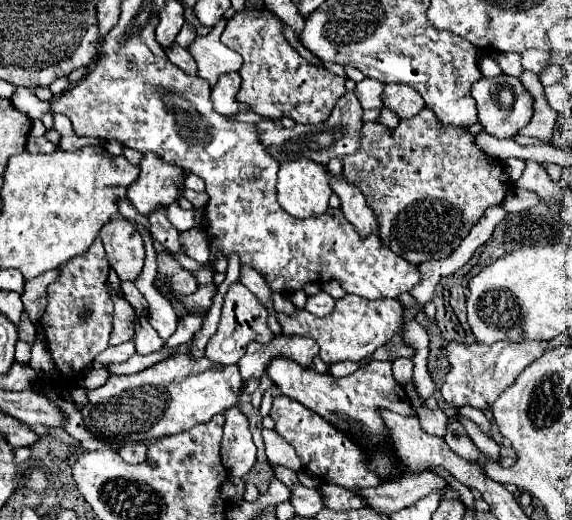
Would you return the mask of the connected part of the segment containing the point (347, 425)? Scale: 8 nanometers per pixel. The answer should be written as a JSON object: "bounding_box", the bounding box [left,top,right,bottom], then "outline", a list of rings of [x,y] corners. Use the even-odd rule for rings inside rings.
{"bounding_box":[266,359,412,475],"outline":[[[274,359],[270,367],[266,367],[266,375],[278,385],[278,389],[324,417],[328,423],[332,423],[336,429],[346,431],[350,437],[358,439],[360,445],[370,445],[372,457],[370,457],[370,469],[374,469],[380,475],[390,473],[390,467],[396,467],[396,457],[390,451],[390,445],[386,441],[386,429],[382,427],[382,421],[378,417],[378,409],[390,409],[396,413],[412,413],[410,399],[400,383],[392,377],[392,363],[382,361],[370,361],[368,367],[360,367],[348,377],[334,377],[330,373],[316,373],[312,367],[298,367],[298,363],[290,363],[290,359]]]}

